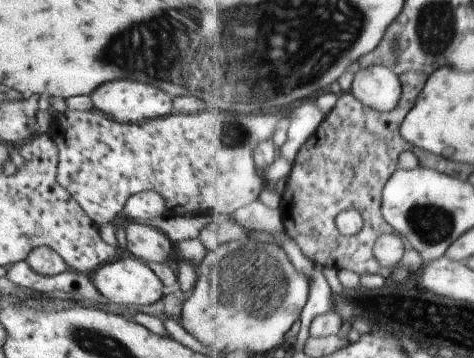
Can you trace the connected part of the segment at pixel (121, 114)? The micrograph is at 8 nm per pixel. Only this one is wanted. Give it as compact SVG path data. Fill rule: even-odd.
M113 79L101 82L101 85L91 94L94 108L104 113L116 122L132 123L140 120L150 120L172 113L173 98L150 84L140 84L134 80Z

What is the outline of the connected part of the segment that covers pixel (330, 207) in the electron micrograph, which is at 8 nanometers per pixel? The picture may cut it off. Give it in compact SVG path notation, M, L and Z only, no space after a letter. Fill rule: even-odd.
M407 72L406 75L403 75L404 96L400 101L400 106L392 112L378 112L375 108L364 104L364 101L360 100L354 92L345 92L338 98L338 102L327 116L326 122L302 148L302 152L289 174L288 188L283 196L281 209L285 216L287 231L315 263L318 262L323 267L334 266L338 270L351 269L360 275L382 274L387 277L393 273L394 269L384 268L384 264L380 264L380 260L374 254L375 242L379 237L397 232L391 221L384 216L384 190L392 176L400 170L400 158L404 152L410 150L416 152L418 158L422 158L422 154L418 154L418 152L422 152L420 147L416 148L414 144L404 138L403 124L412 110L416 108L416 103L423 94L430 77L426 72ZM349 209L359 210L365 218L364 230L352 238L344 236L344 232L340 232L340 228L336 224L338 216Z

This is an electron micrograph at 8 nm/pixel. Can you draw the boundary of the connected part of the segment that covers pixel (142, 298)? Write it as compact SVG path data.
M126 256L114 262L103 264L91 275L94 289L99 296L104 296L109 304L114 304L116 309L120 306L146 307L166 297L164 284L160 282L159 276L140 258Z

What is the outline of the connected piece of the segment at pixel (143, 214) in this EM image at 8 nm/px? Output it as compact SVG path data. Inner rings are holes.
M154 190L139 192L128 198L122 214L126 214L125 217L134 222L154 220L167 215L166 200Z

